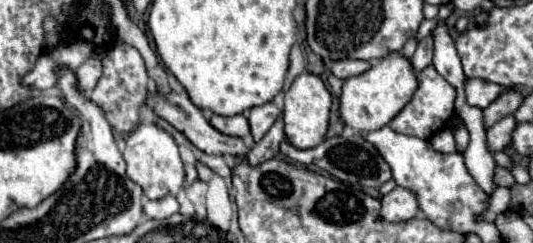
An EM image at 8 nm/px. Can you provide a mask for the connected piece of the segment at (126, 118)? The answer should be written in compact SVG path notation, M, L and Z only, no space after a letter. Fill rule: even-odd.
M116 41L114 47L108 51L108 55L102 61L104 71L94 87L92 95L88 97L94 105L100 105L102 111L106 113L106 119L110 127L114 129L116 135L128 135L134 125L140 121L140 109L146 105L148 99L148 75L146 75L146 65L140 57L140 53L122 41Z

